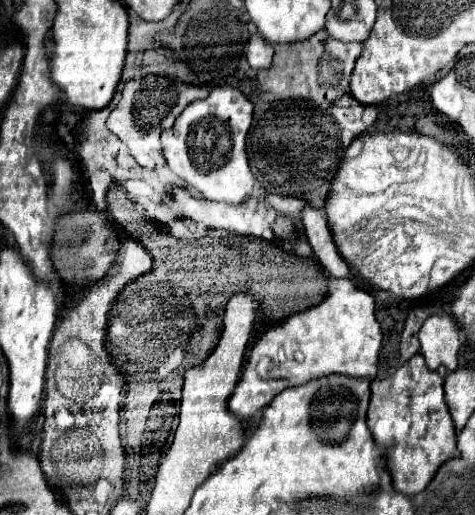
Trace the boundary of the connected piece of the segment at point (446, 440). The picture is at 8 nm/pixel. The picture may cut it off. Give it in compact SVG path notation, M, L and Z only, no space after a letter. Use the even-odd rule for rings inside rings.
M421 355L409 359L391 377L377 385L371 381L367 425L375 441L387 447L387 465L389 471L393 471L393 487L403 495L421 493L445 461L459 457L457 433L445 405L443 381L445 371L427 369Z

